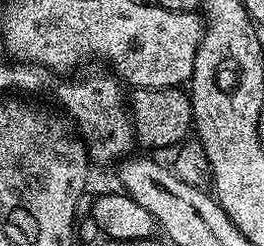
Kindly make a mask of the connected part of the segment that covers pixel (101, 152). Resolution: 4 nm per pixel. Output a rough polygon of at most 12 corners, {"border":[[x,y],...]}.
{"border":[[114,72],[60,80],[55,93],[94,164],[136,148]]}

